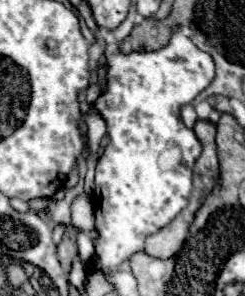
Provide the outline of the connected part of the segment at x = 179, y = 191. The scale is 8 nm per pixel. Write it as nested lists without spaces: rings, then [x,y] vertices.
[[[175,29],[169,45],[159,51],[141,53],[119,53],[119,47],[107,45],[105,57],[109,63],[107,89],[97,99],[101,115],[107,119],[109,145],[97,161],[95,187],[101,191],[101,215],[95,219],[99,239],[95,241],[95,251],[99,263],[95,265],[103,273],[117,271],[117,267],[127,261],[133,253],[143,251],[143,241],[147,235],[157,233],[161,227],[171,223],[177,213],[187,205],[191,193],[191,169],[195,159],[201,155],[202,145],[195,133],[183,125],[179,117],[181,105],[191,103],[215,77],[213,57],[201,51],[181,29]]]

